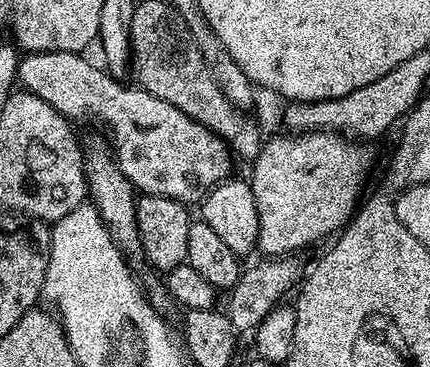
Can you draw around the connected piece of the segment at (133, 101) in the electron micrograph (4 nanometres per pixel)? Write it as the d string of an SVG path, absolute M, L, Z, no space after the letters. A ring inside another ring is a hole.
M31 53L20 58L17 66L17 80L20 88L27 93L34 93L39 95L39 99L43 99L51 107L55 107L55 111L59 111L63 116L69 118L70 122L78 123L84 117L90 117L93 121L98 121L101 125L106 125L109 128L108 140L111 142L111 152L117 158L117 166L119 171L125 178L132 183L134 190L141 195L163 195L167 199L175 199L176 201L185 201L189 197L197 197L196 199L204 198L205 194L210 189L215 188L223 181L230 180L231 174L235 164L235 158L226 145L225 140L219 135L215 135L207 127L203 127L203 123L199 123L195 119L191 119L187 115L183 115L183 111L179 111L179 107L171 107L171 103L167 103L163 99L159 99L155 95L151 95L146 89L140 87L132 87L128 89L125 83L122 83L118 78L111 76L100 64L92 65L88 61L88 56L80 53Z

